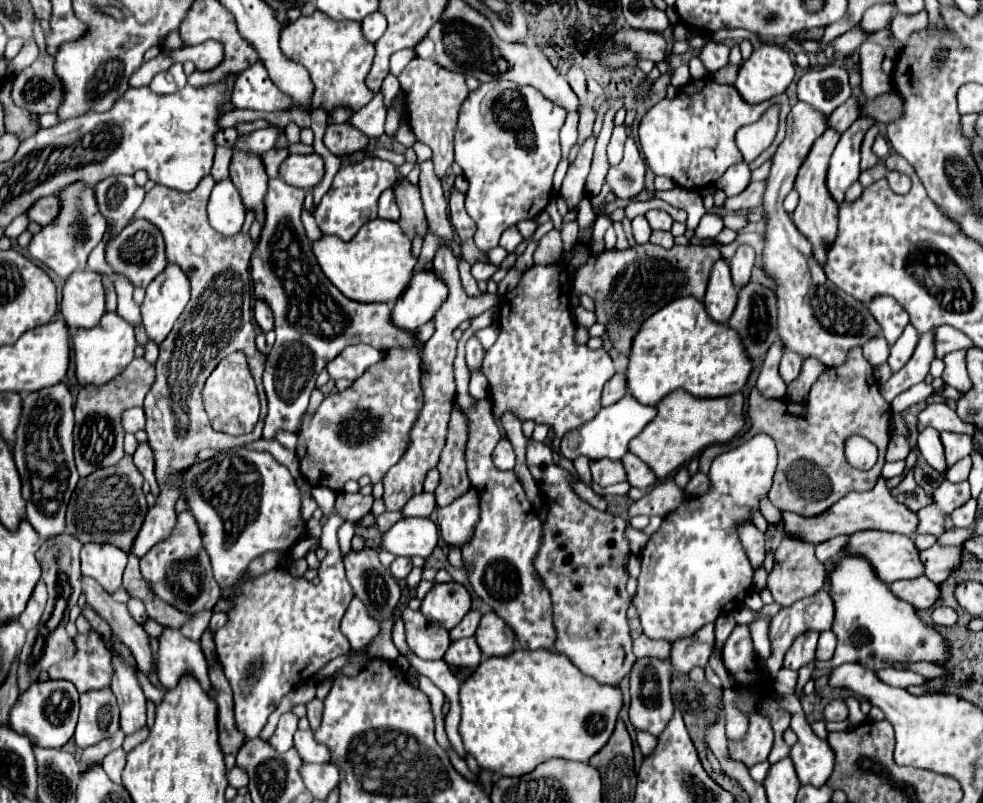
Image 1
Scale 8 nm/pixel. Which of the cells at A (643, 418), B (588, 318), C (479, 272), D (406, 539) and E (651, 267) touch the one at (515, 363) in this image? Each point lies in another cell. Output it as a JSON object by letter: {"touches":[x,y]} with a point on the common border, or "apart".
{"A":{"touches":[581,424]},"B":{"touches":[573,316]},"C":"apart","D":"apart","E":{"touches":[570,284]}}

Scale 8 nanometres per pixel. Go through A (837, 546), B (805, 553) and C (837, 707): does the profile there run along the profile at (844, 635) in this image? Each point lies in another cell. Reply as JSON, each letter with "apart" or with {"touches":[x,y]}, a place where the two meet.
{"A":{"touches":[834,559]},"B":{"touches":[826,576]},"C":"apart"}

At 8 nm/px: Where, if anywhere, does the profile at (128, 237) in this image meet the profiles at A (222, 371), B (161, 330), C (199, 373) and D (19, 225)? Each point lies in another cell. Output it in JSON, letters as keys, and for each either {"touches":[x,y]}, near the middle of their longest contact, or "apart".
{"A":"apart","B":{"touches":[157,275]},"C":{"touches":[160,232]},"D":"apart"}

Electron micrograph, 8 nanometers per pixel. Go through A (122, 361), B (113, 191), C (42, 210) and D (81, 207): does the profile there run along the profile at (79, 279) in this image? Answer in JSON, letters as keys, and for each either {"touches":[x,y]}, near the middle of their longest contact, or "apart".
{"A":{"touches":[91,326]},"B":"apart","C":"apart","D":{"touches":[75,272]}}

